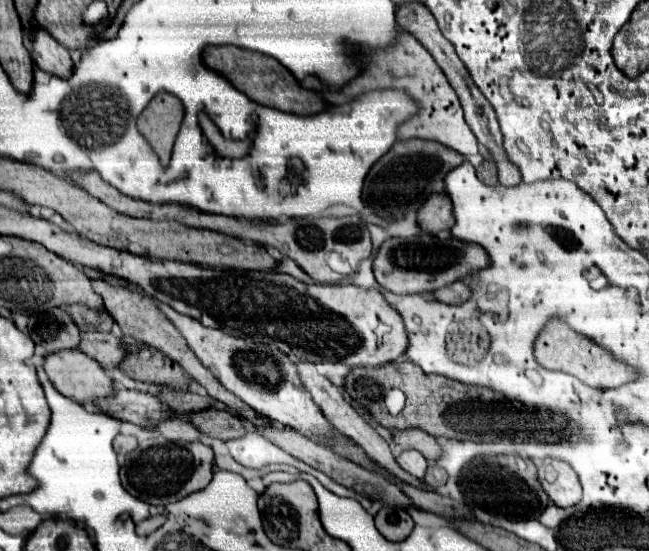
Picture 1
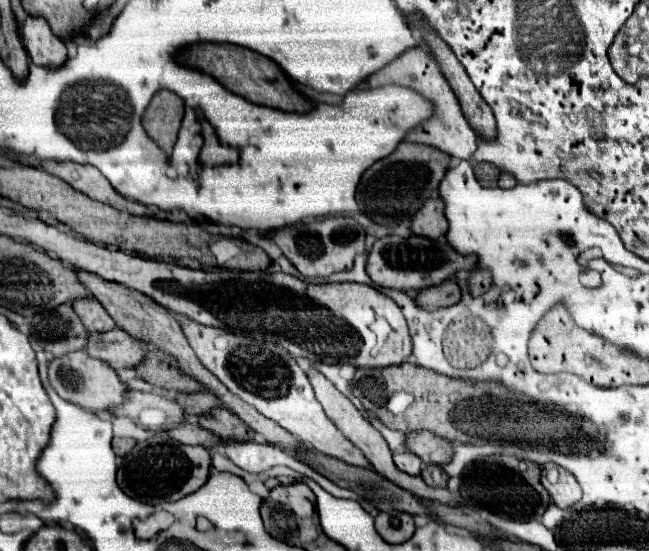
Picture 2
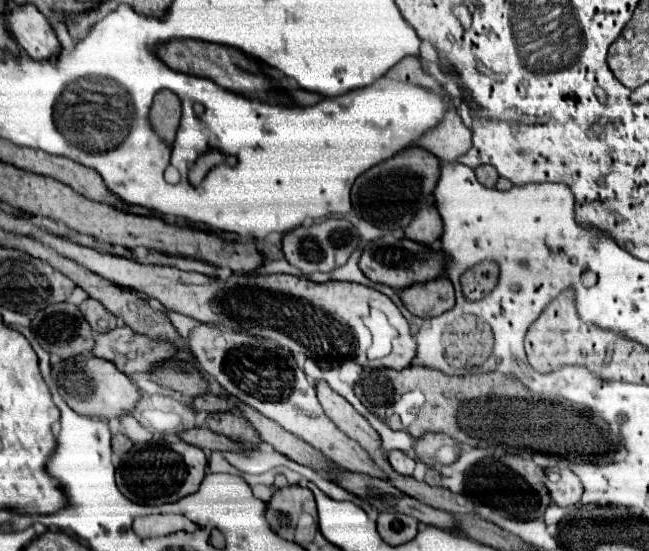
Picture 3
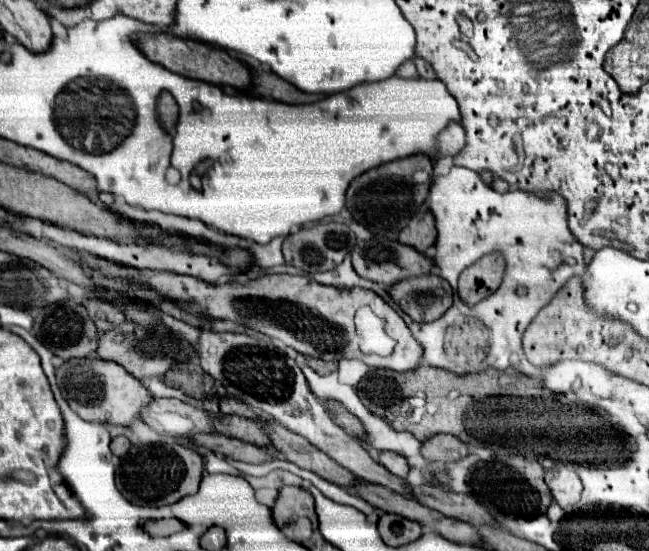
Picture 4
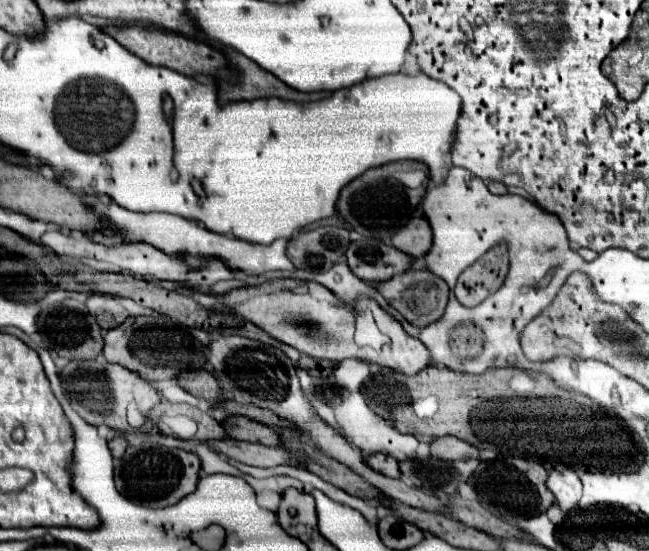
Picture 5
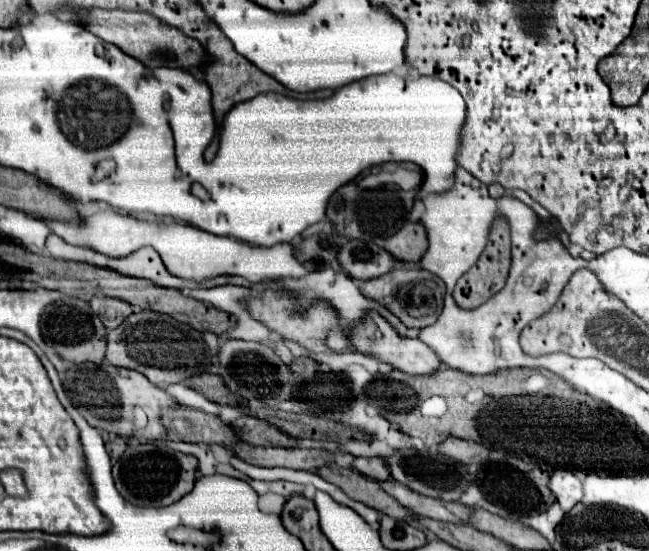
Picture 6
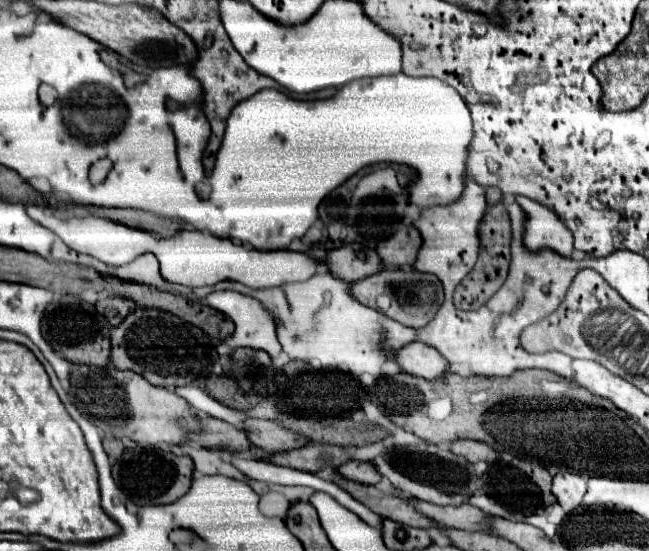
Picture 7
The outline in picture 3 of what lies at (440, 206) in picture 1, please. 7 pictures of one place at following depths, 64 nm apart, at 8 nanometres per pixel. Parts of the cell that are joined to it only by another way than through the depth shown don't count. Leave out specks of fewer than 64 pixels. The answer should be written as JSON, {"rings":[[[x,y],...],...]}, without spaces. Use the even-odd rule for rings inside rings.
{"rings":[[[436,206],[418,210],[418,214],[412,218],[412,222],[404,230],[404,238],[424,246],[434,244],[440,236],[442,236],[442,220]]]}

